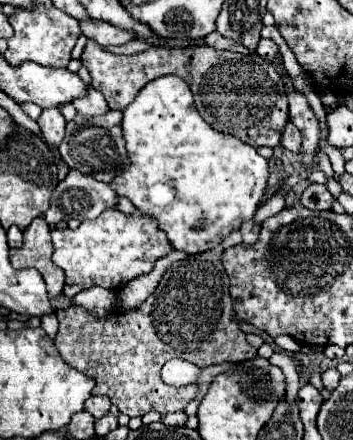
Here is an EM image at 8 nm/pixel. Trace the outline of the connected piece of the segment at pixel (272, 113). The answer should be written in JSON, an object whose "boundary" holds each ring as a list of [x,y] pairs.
{"boundary":[[[87,41],[81,63],[93,77],[93,87],[103,93],[109,109],[123,111],[137,93],[161,75],[177,75],[193,85],[193,97],[199,115],[217,131],[229,133],[251,147],[277,147],[283,127],[289,121],[289,103],[281,77],[275,67],[259,55],[241,55],[217,51],[213,47],[163,49],[149,47],[135,55],[113,55],[103,51],[95,41]]]}

